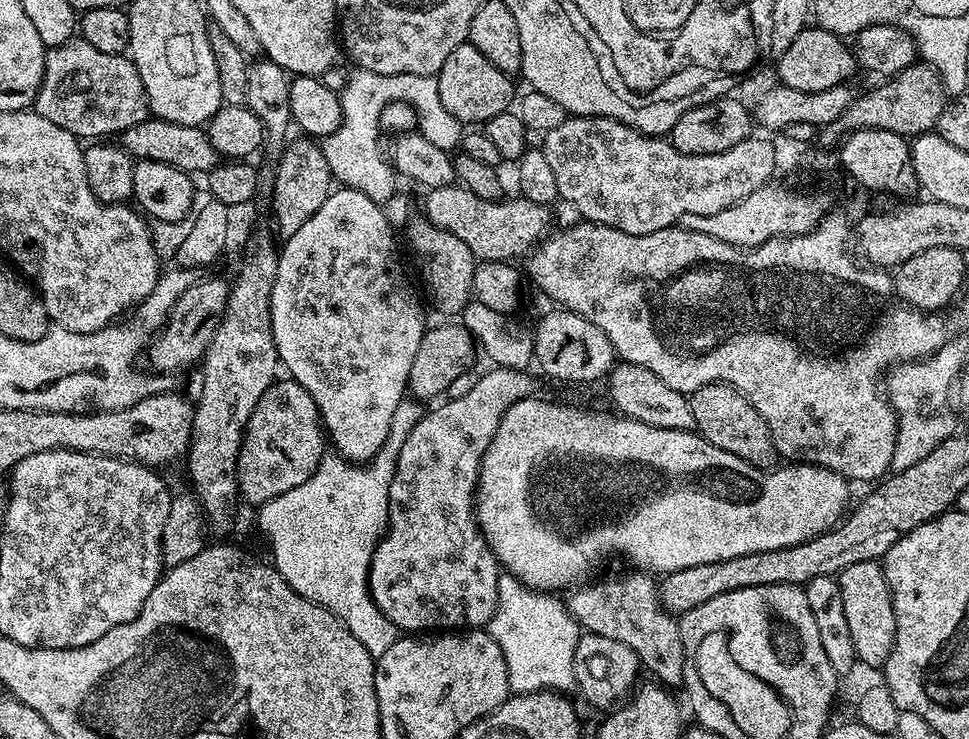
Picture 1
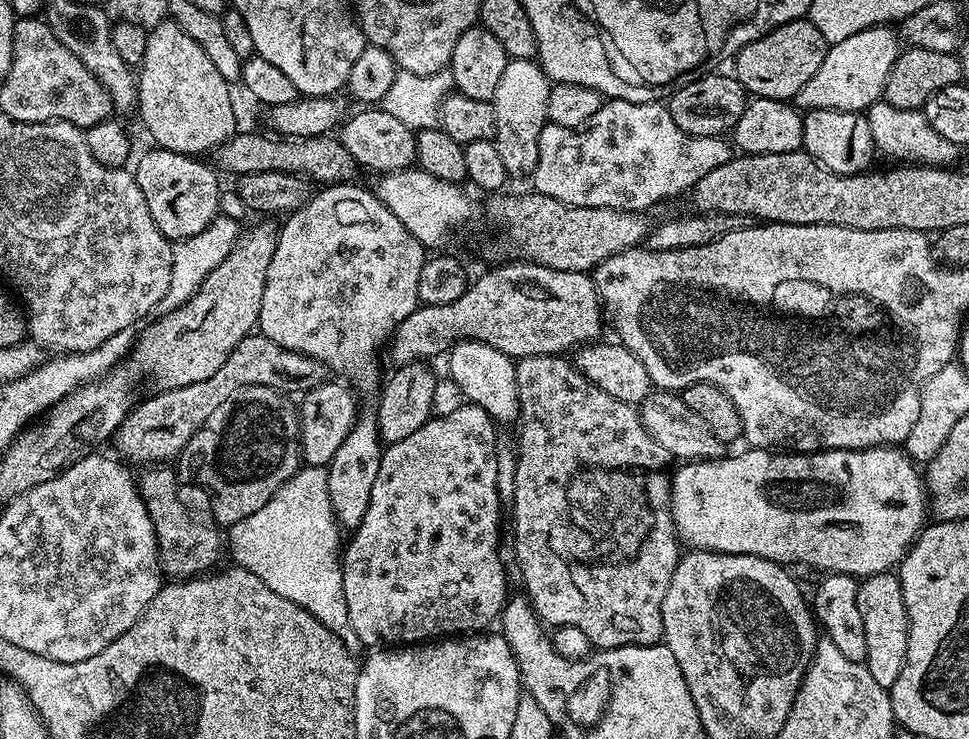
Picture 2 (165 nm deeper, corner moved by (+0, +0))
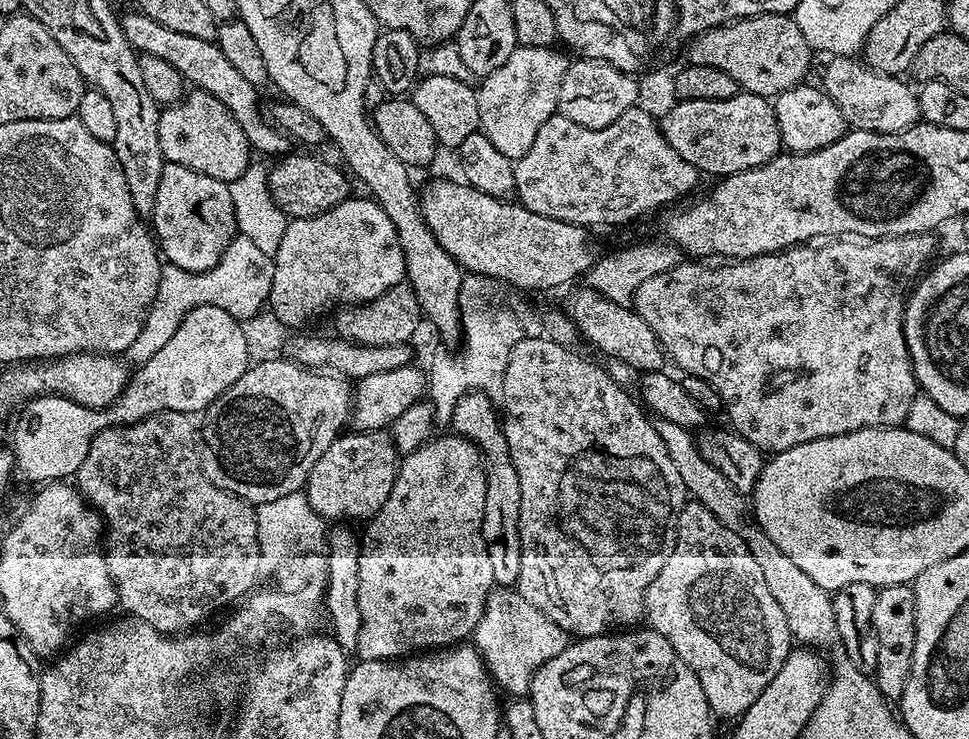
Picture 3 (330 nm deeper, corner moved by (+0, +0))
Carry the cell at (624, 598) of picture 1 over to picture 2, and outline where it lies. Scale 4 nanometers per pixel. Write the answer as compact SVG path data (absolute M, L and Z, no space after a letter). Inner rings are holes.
M563 355L558 356L522 356L516 360L516 381L520 395L520 437L514 440L516 449L516 485L514 498L510 501L515 507L512 514L516 525L512 532L516 535L516 560L520 563L520 572L524 575L524 588L527 599L537 616L548 626L574 626L586 634L586 638L600 650L621 648L631 644L659 644L664 638L662 622L662 598L674 578L676 563L682 555L682 544L676 535L676 523L672 517L672 478L670 475L670 457L668 452L642 426L640 413L633 405L618 402L610 398L606 390L594 386L576 369L575 363Z

